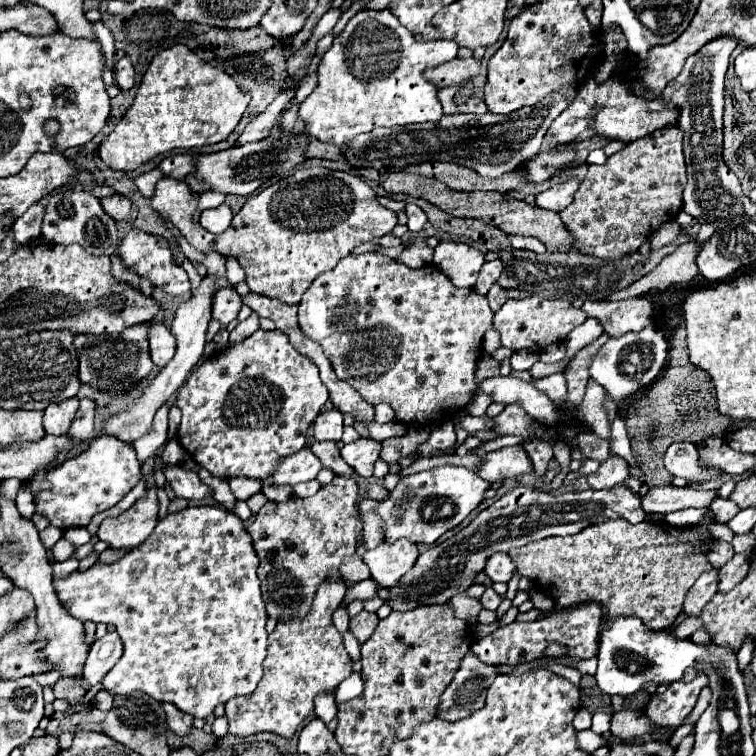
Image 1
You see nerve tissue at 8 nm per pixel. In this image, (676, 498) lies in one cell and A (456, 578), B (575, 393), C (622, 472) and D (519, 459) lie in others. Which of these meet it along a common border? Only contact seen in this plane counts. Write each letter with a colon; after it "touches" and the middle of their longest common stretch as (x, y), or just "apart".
A: touches (642, 507)
B: apart
C: apart
D: apart

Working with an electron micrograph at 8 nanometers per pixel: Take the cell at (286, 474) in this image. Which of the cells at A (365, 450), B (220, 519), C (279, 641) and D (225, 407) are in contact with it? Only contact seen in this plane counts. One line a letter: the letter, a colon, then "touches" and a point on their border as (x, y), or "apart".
A: apart
B: apart
C: apart
D: touches (283, 458)

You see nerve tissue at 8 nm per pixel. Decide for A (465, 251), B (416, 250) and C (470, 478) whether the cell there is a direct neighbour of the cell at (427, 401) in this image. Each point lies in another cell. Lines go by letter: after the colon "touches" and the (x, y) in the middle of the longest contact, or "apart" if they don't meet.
A: touches (449, 278)
B: touches (410, 266)
C: apart

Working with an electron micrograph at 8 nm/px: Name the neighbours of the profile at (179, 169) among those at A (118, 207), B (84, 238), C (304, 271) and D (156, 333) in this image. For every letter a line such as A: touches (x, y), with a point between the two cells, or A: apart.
A: apart
B: apart
C: touches (174, 178)
D: apart

